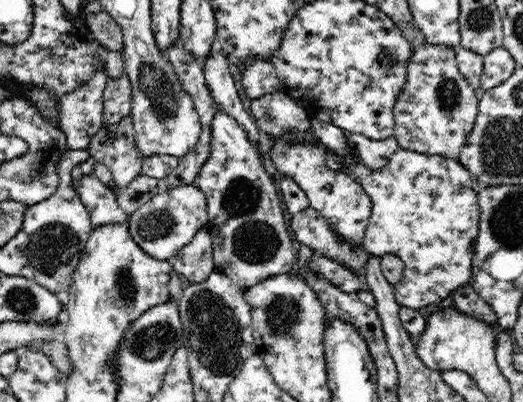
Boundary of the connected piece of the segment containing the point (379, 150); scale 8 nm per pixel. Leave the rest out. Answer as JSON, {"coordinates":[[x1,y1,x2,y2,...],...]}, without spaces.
{"coordinates":[[347,133,347,147,365,167,379,171,387,165,388,159,400,149,394,137,382,140,369,139,361,134]]}

